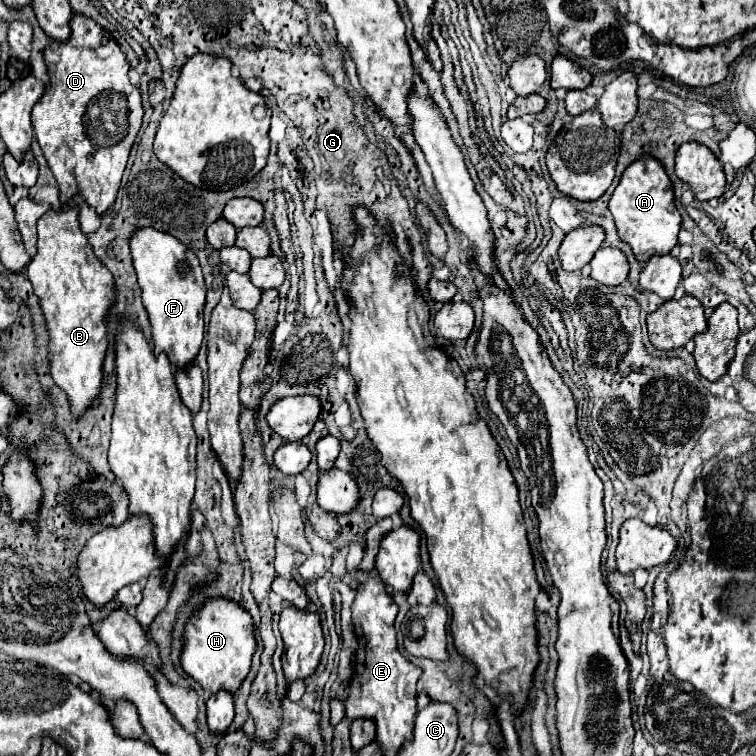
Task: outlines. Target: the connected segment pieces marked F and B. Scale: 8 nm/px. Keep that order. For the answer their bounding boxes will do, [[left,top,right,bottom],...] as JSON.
[[130,228,206,368],[26,208,114,416]]

